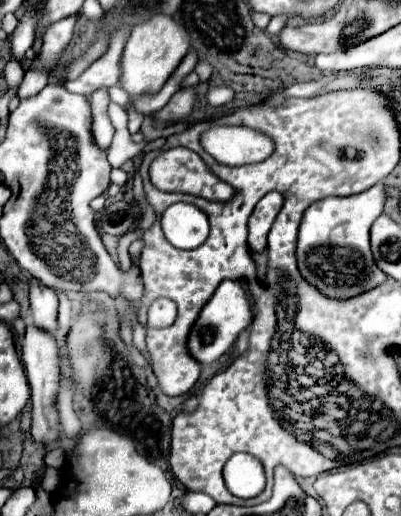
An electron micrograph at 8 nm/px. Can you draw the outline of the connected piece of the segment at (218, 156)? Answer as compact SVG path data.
M217 125L201 135L201 147L221 165L259 163L273 153L269 135L241 125Z

